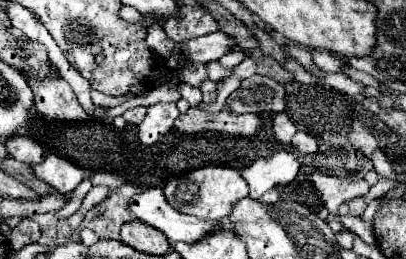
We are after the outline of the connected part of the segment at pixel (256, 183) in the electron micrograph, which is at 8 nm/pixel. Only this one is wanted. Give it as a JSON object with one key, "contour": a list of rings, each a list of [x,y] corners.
{"contour":[[[281,150],[269,158],[257,158],[247,170],[241,172],[241,176],[249,184],[249,196],[257,200],[267,190],[293,182],[297,172],[299,172],[297,158],[291,152]]]}

